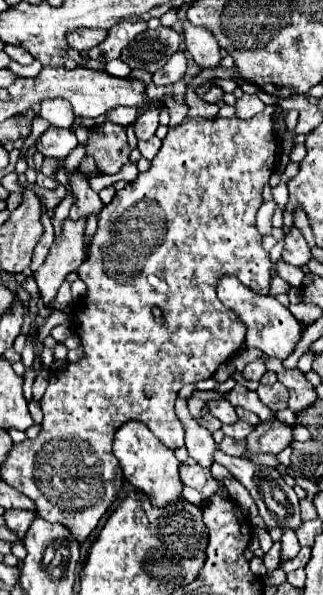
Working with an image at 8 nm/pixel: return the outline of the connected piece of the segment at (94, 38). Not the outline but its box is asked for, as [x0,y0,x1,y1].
[67,30,107,52]

